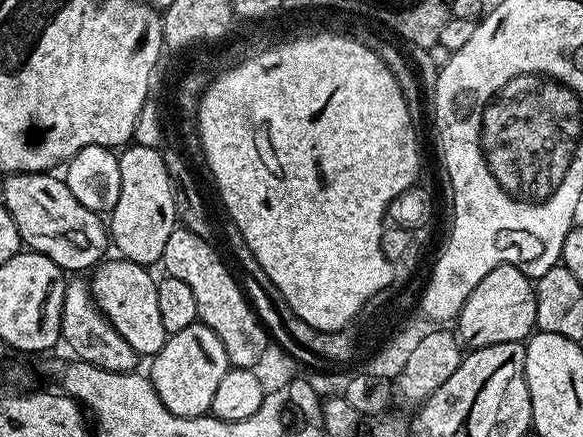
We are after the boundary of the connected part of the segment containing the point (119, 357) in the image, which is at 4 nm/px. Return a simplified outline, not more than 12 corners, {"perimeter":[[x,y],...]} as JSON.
{"perimeter":[[88,280],[65,286],[64,344],[78,361],[132,373],[139,354],[111,327]]}

